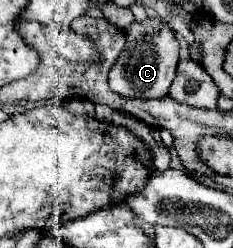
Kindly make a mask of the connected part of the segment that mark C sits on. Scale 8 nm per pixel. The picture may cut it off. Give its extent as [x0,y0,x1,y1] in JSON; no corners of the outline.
[109,18,179,98]

